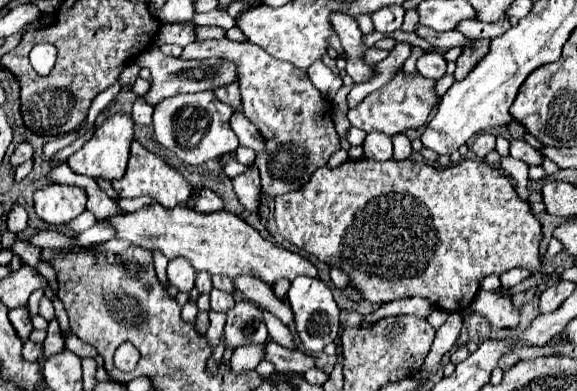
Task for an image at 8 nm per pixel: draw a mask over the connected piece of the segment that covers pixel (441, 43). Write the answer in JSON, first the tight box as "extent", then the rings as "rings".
{"extent":[417,26,473,48],"rings":[[[419,26],[417,28],[417,34],[421,38],[425,38],[427,42],[431,42],[435,48],[469,48],[469,44],[473,44],[471,38],[463,36],[461,32],[453,30],[453,32],[435,32],[431,28],[425,28],[425,26]]]}

